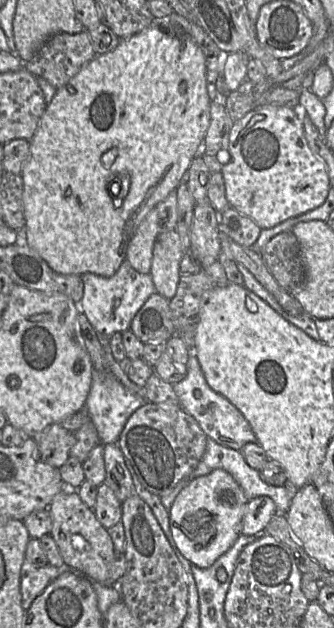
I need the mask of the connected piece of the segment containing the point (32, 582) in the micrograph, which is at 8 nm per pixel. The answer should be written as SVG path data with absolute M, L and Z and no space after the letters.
M25 558L21 567L20 576L22 607L25 611L29 609L36 597L38 597L65 568L67 567L56 567L49 563L44 567L37 567Z

